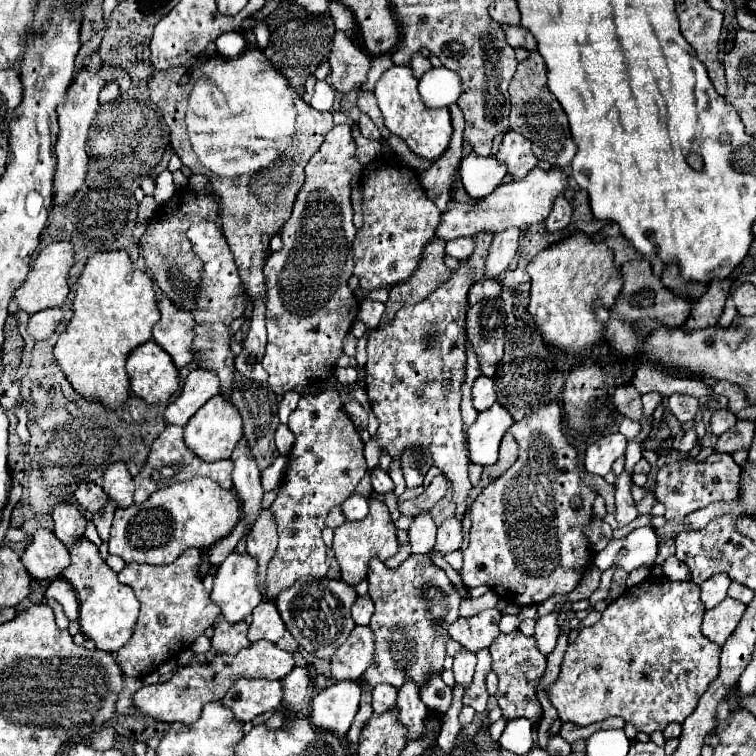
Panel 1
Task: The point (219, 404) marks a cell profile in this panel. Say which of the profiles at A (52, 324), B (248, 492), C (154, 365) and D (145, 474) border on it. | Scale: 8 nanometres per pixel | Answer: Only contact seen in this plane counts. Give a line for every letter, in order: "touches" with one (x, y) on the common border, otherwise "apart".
A: apart
B: touches (234, 448)
C: apart
D: touches (197, 454)

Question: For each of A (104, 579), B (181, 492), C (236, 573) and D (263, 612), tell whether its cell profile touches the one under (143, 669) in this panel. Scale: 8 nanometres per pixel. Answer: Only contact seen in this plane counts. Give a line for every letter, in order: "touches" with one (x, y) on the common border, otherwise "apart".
A: touches (138, 610)
B: touches (170, 562)
C: touches (215, 603)
D: apart

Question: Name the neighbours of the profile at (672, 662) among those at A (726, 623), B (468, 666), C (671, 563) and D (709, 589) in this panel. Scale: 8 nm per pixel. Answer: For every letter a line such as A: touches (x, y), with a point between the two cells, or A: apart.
A: touches (703, 634)
B: apart
C: touches (675, 580)
D: touches (701, 599)

